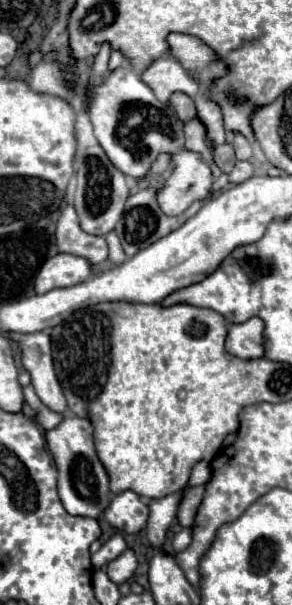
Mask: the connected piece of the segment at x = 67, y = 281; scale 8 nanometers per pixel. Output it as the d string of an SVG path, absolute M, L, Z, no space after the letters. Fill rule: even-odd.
M56 254L44 262L36 276L36 292L44 294L54 288L70 288L92 278L92 264L76 254Z

